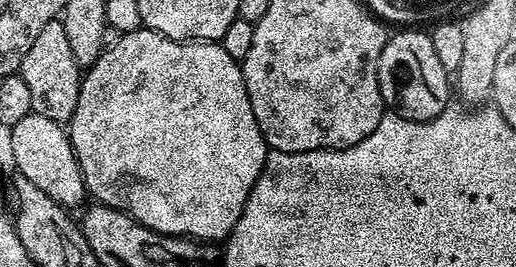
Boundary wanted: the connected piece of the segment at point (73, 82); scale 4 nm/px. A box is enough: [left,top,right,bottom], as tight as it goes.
[20,19,83,125]

